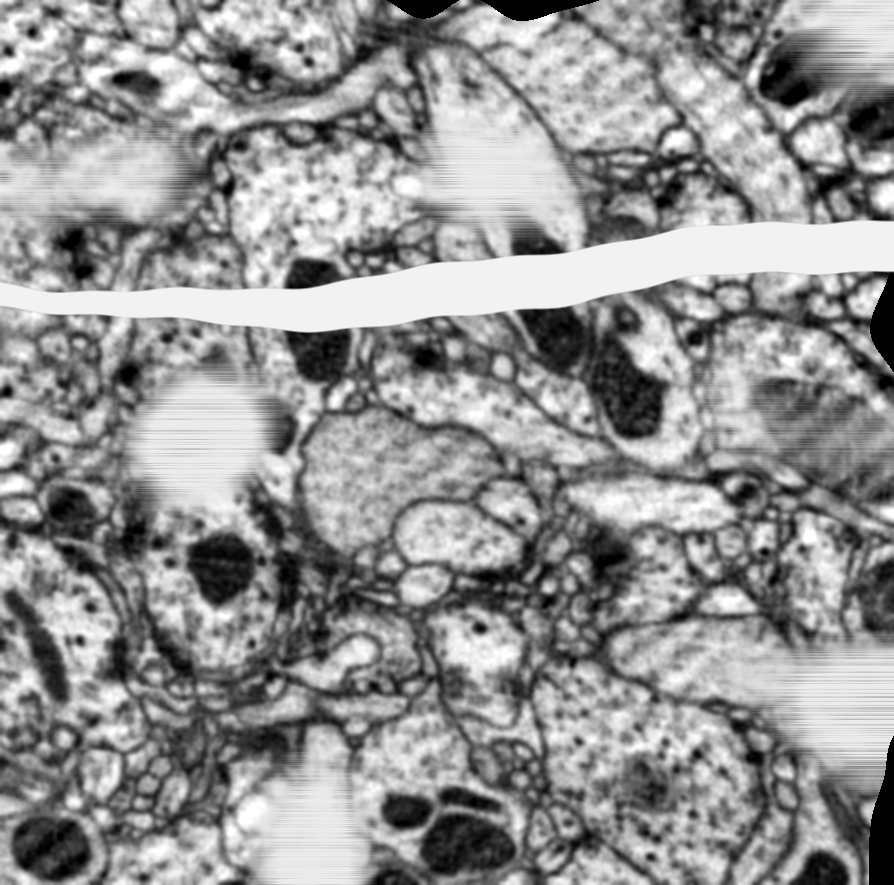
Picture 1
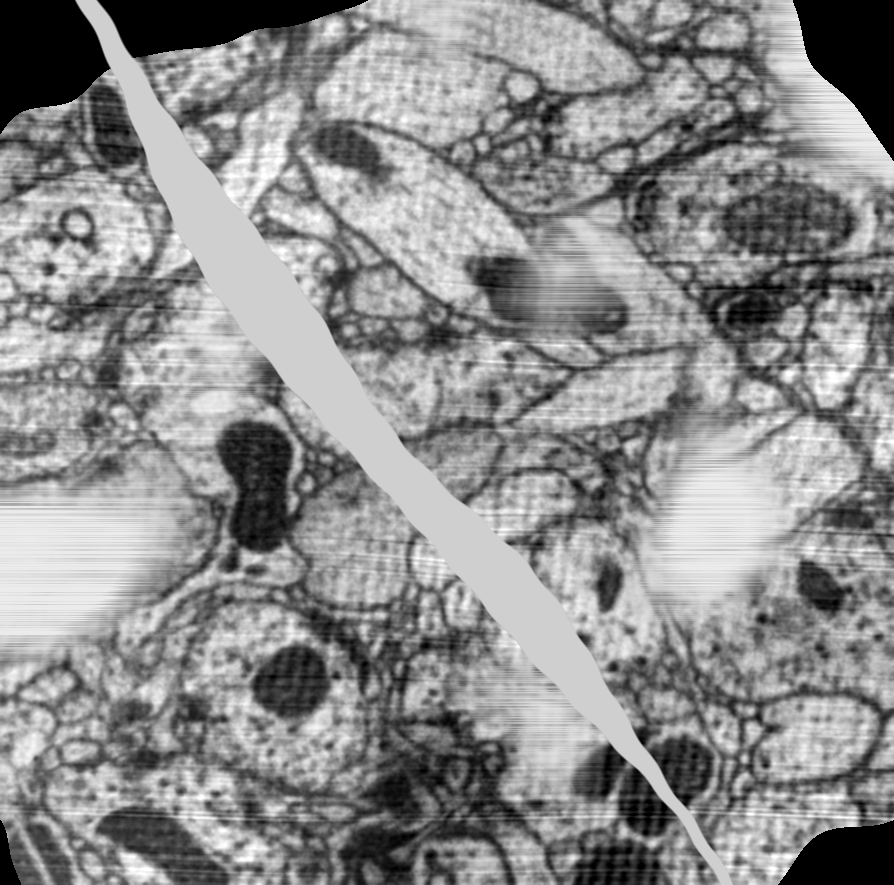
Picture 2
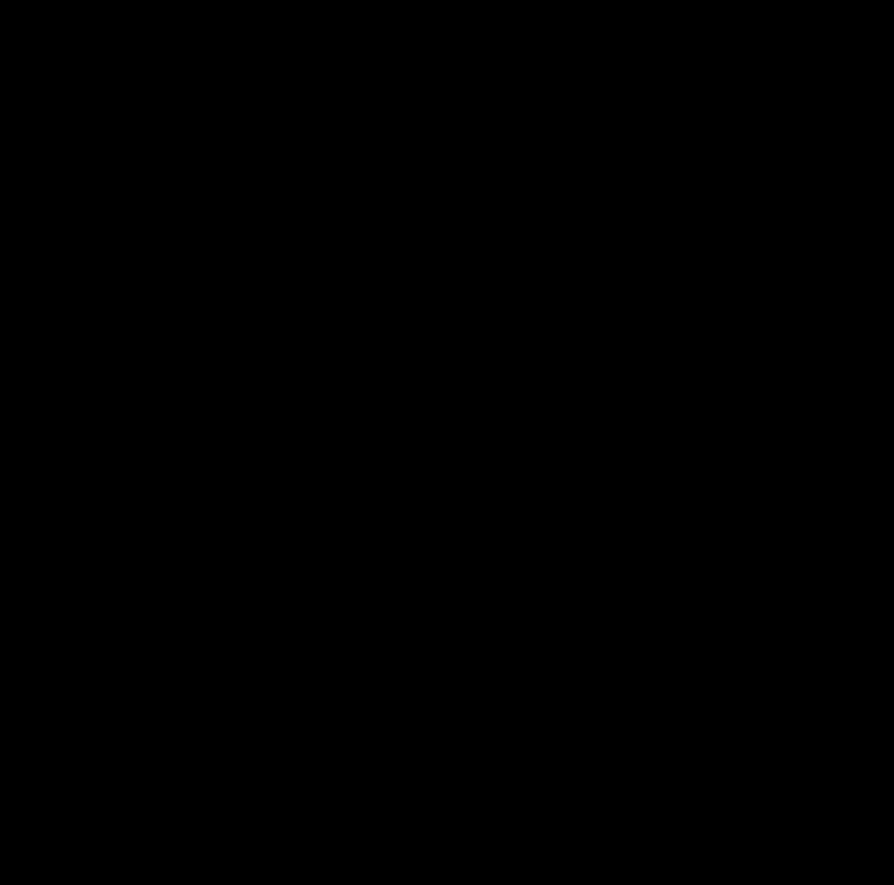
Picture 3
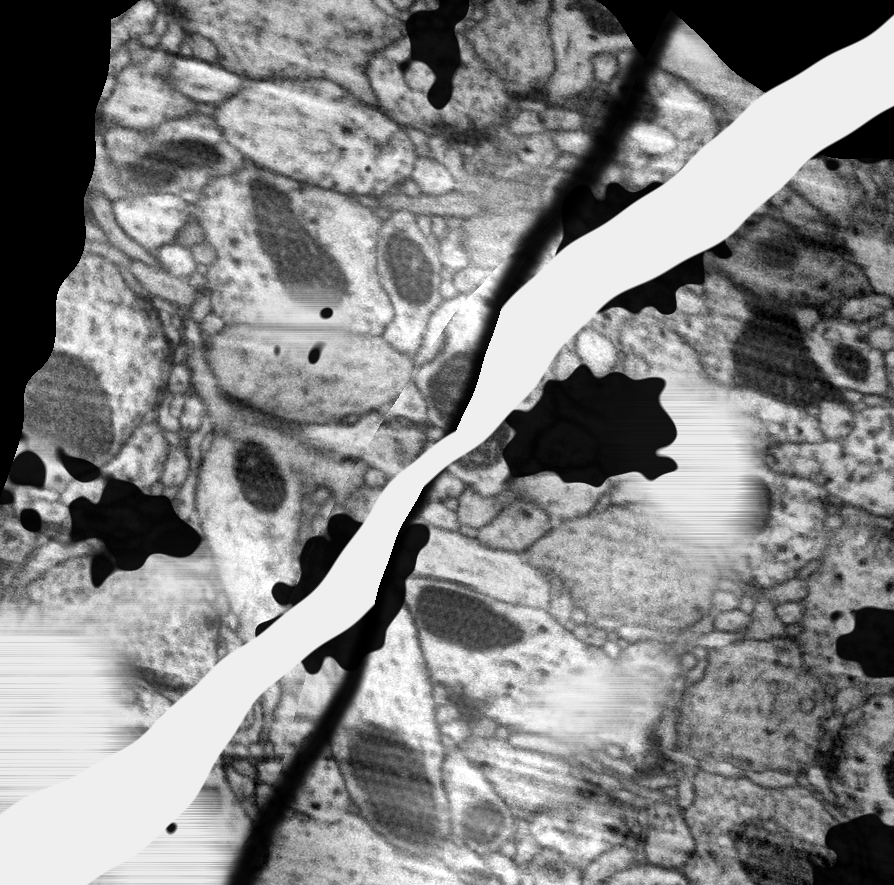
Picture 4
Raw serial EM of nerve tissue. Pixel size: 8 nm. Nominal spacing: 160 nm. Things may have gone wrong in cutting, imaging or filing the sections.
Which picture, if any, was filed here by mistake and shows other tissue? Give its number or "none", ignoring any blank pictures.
none

